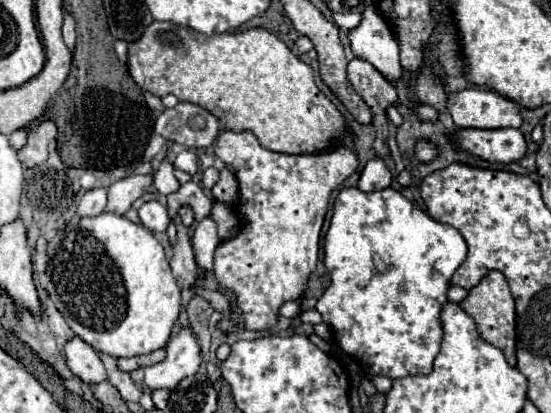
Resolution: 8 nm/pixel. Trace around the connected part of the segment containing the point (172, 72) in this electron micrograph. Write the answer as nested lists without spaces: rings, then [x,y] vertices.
[[[153,21],[143,35],[129,43],[127,67],[135,83],[155,97],[175,95],[179,101],[195,103],[213,113],[229,131],[251,131],[259,143],[277,153],[319,153],[329,149],[345,133],[345,121],[337,107],[317,89],[313,69],[267,29],[247,29],[239,33],[203,35],[175,23]]]

